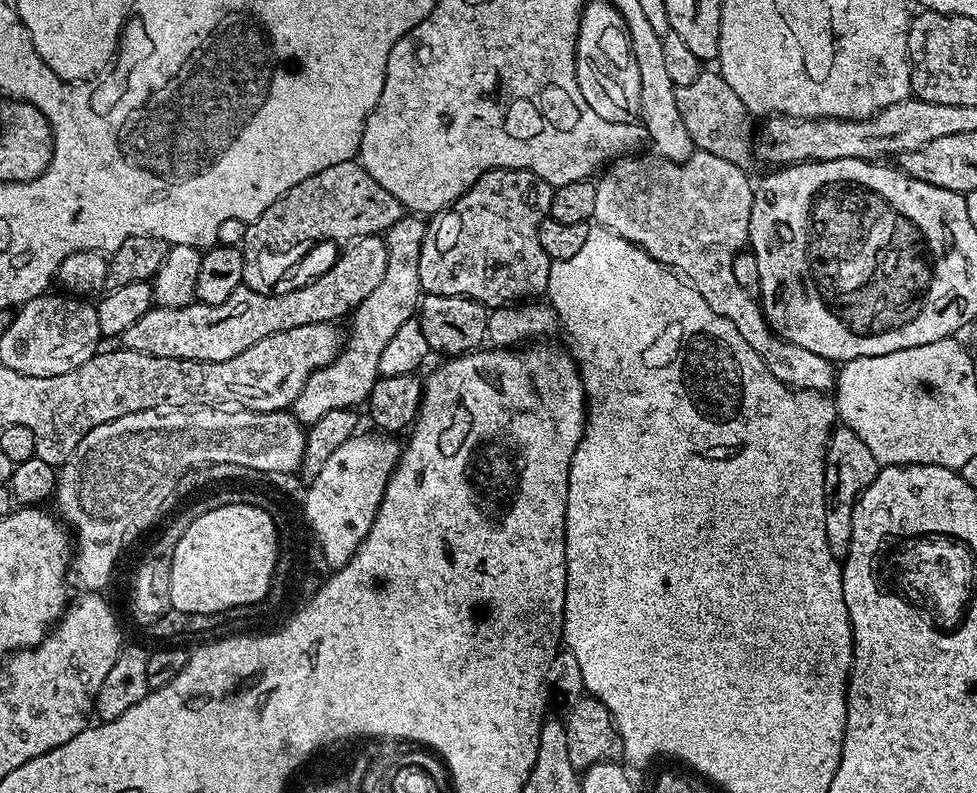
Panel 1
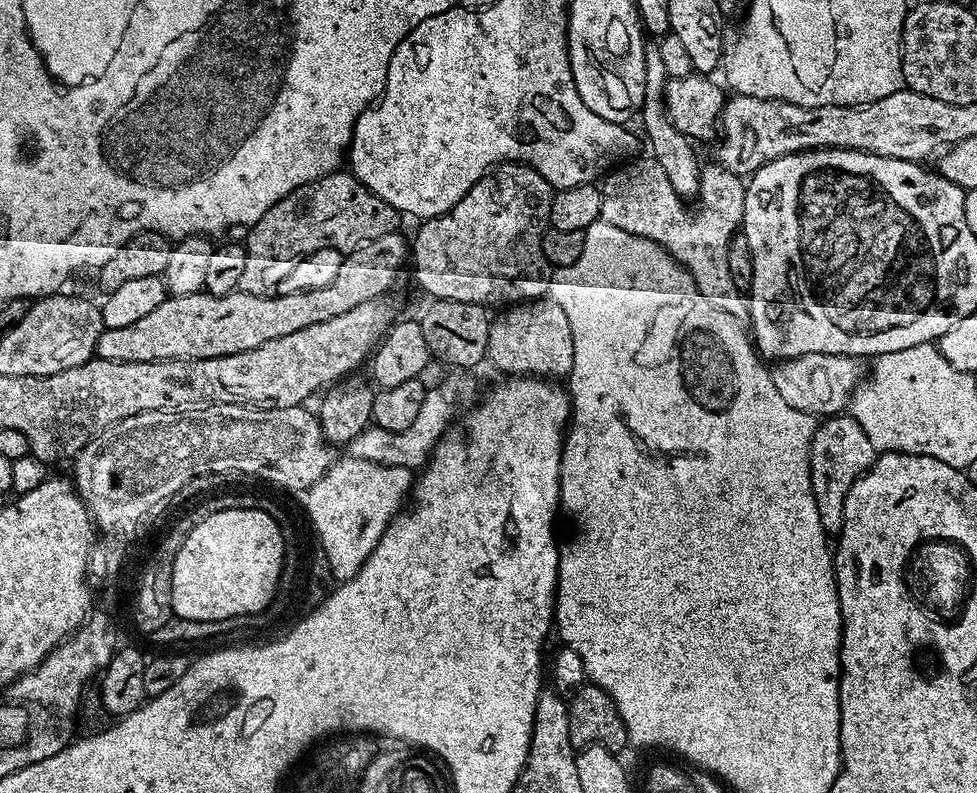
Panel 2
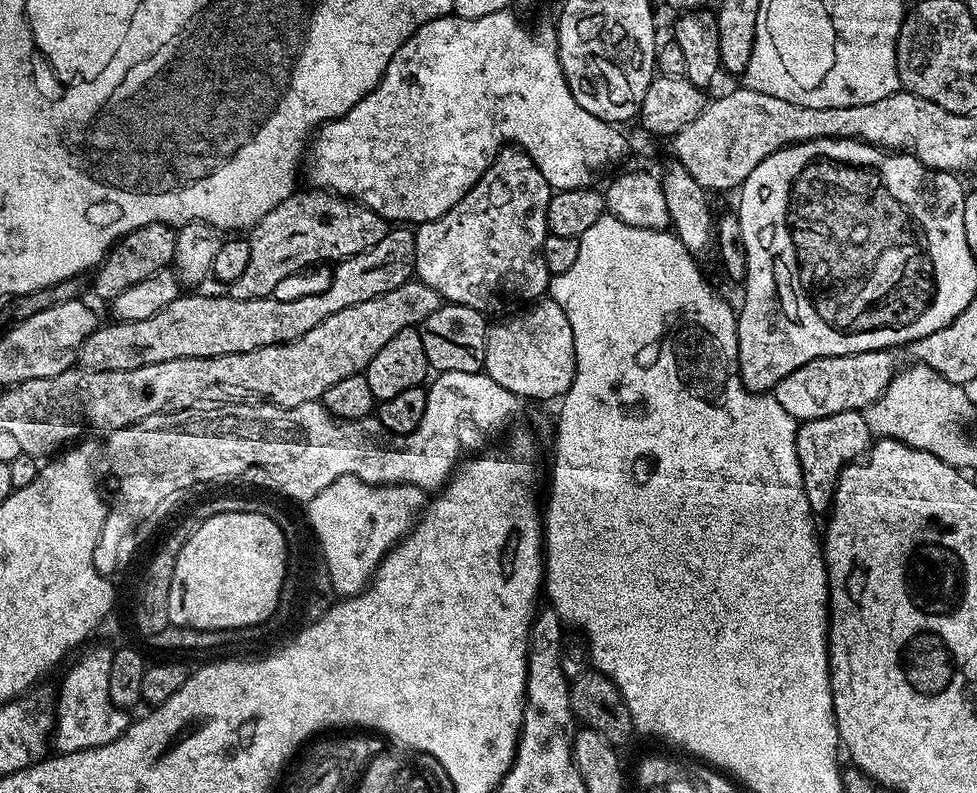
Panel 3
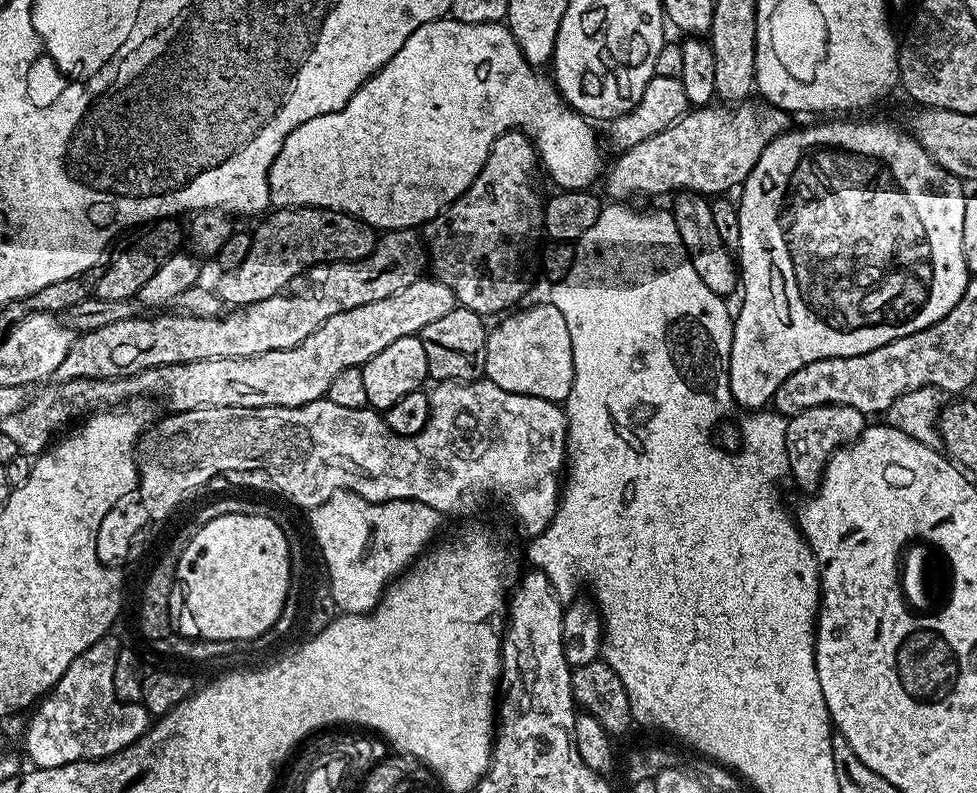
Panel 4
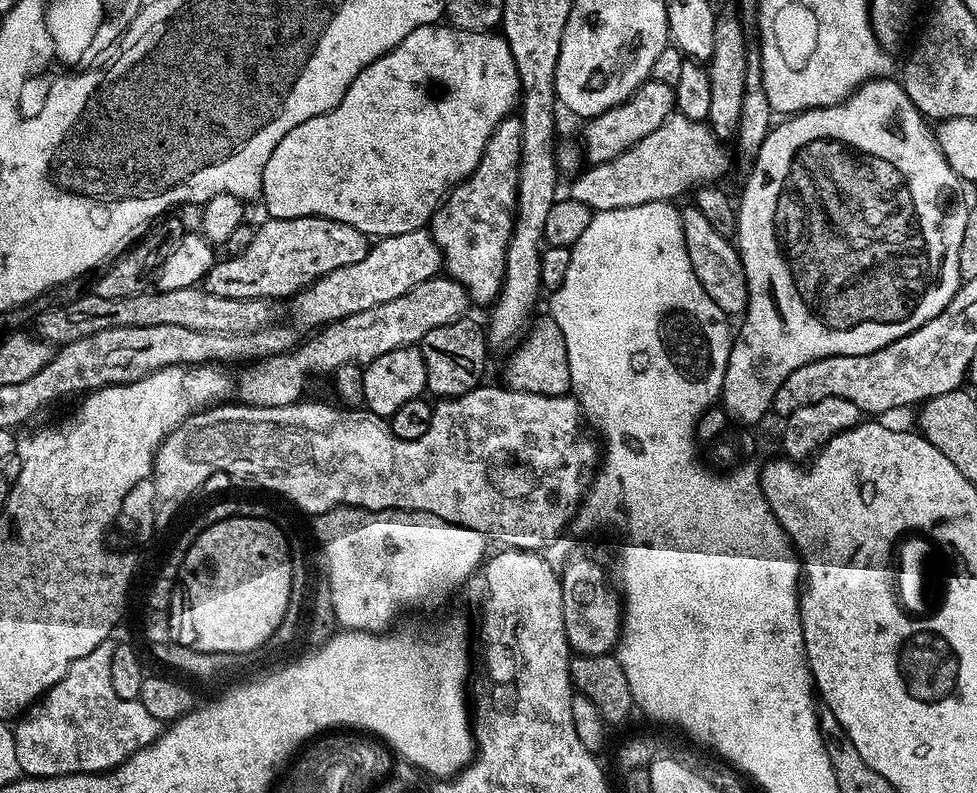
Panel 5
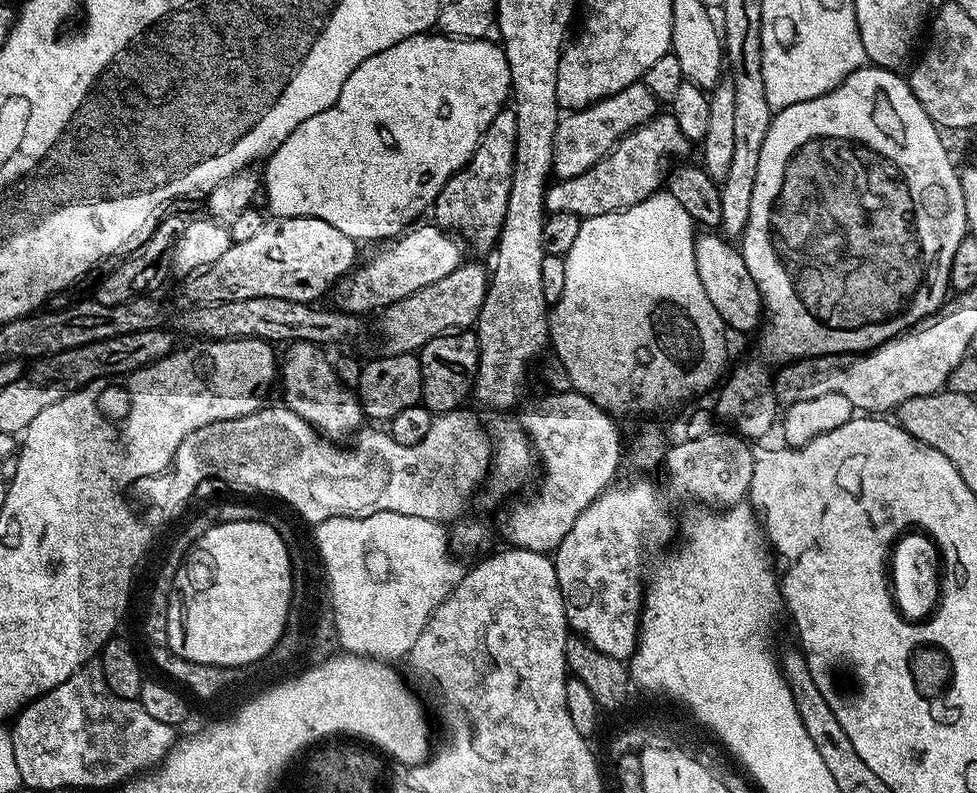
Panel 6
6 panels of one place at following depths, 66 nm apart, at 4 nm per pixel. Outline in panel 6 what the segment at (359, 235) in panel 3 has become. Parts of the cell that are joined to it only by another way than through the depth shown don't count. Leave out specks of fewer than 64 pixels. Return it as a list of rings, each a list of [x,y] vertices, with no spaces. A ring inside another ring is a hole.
[[[277,216],[265,219],[262,230],[254,238],[246,242],[232,244],[218,262],[209,268],[201,268],[183,281],[184,296],[193,305],[221,304],[234,302],[242,298],[286,298],[290,302],[311,304],[319,301],[324,291],[342,276],[352,271],[356,260],[357,241],[352,240],[342,230],[330,226],[330,222],[322,222],[322,218],[313,216]]]

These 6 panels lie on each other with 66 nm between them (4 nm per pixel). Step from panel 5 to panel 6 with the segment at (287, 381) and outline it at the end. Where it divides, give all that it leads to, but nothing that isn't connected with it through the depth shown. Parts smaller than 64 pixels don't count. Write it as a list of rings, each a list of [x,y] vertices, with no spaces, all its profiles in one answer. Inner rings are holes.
[[[461,262],[446,278],[430,286],[422,286],[422,290],[414,290],[406,298],[394,302],[383,309],[380,316],[380,336],[384,339],[383,351],[393,356],[399,352],[419,353],[426,342],[444,336],[448,332],[463,332],[471,329],[482,310],[482,302],[488,289],[489,269],[480,264]]]

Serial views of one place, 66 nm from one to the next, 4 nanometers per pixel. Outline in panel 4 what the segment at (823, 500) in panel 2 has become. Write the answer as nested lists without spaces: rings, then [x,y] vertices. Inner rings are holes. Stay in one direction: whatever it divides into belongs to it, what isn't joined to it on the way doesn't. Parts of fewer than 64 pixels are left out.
[[[827,404],[826,406],[814,406],[802,410],[797,416],[791,417],[786,426],[786,454],[788,455],[788,471],[790,480],[793,480],[804,494],[815,493],[820,486],[820,480],[828,465],[828,459],[840,448],[858,439],[866,427],[865,413],[854,410],[854,406],[845,404]]]

